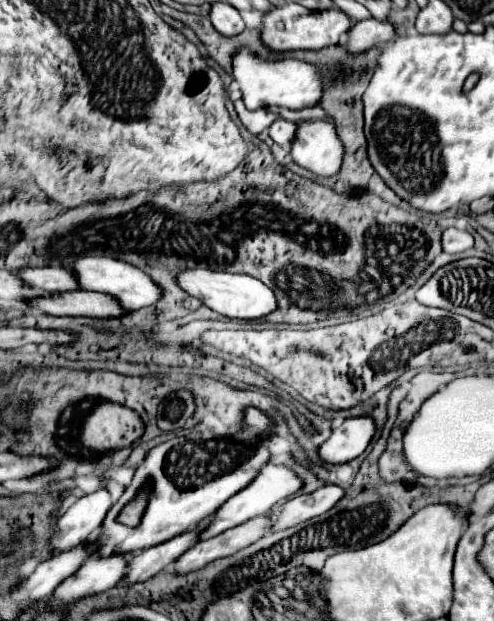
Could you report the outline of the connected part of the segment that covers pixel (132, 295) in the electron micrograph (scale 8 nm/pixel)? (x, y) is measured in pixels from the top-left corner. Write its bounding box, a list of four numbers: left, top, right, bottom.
[66,256,160,312]

